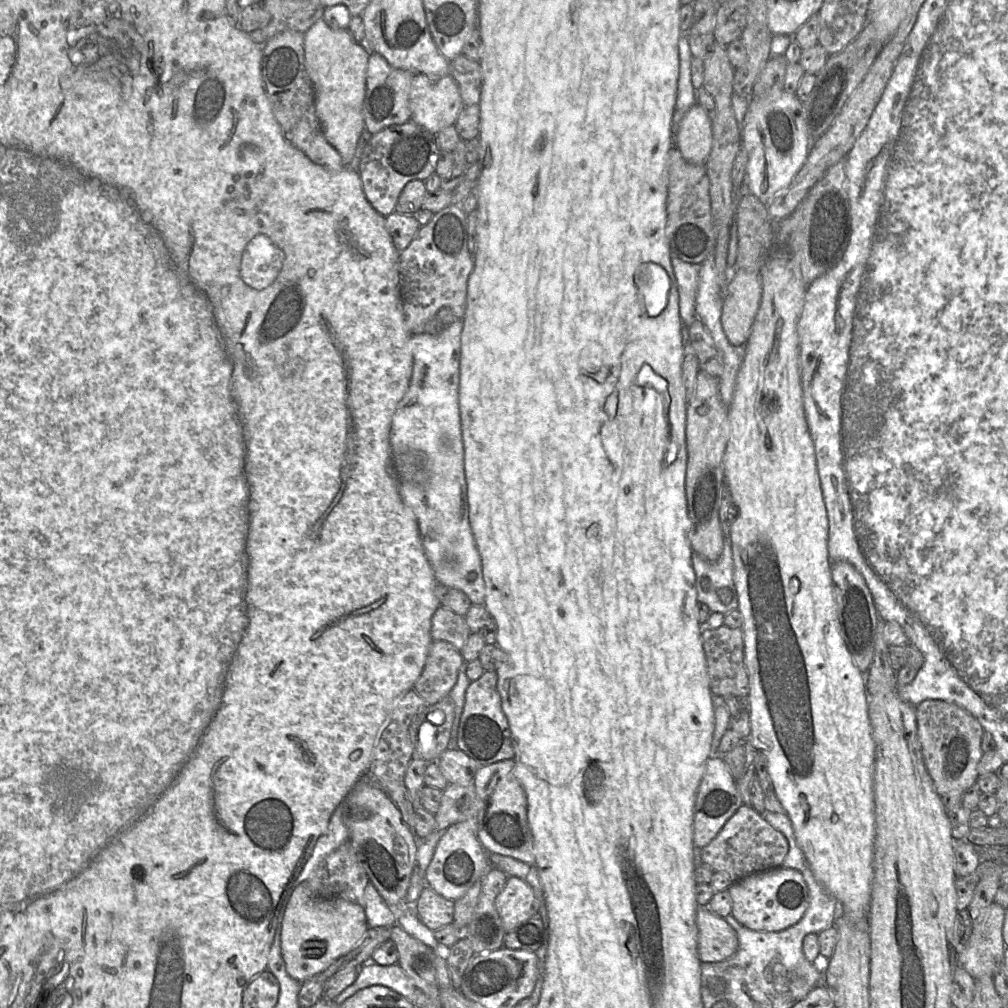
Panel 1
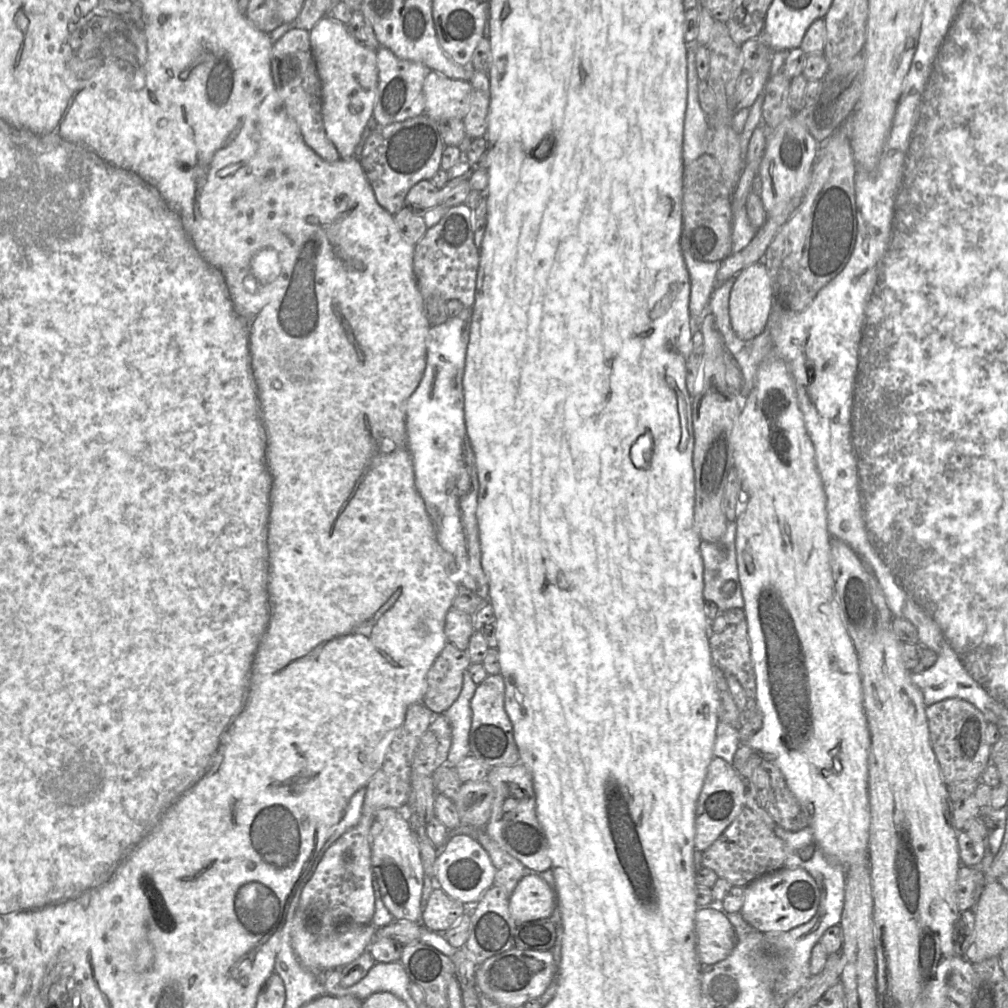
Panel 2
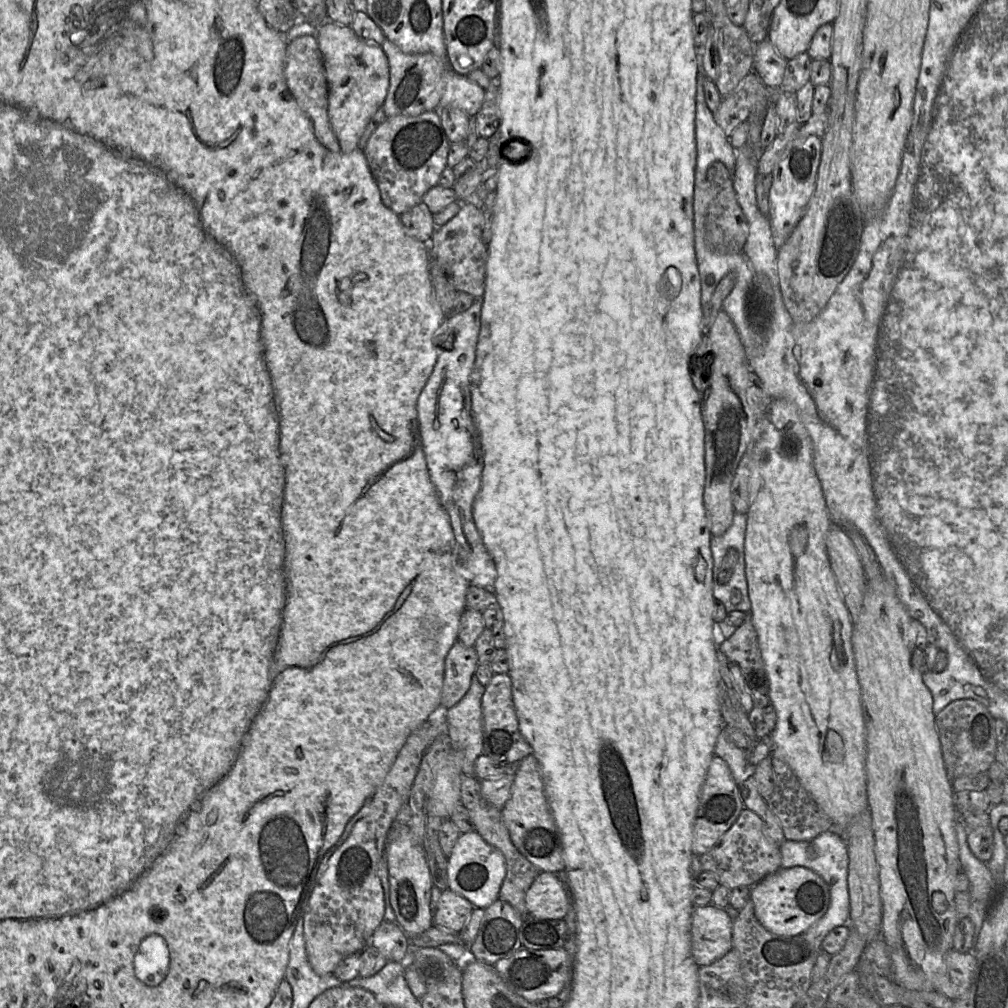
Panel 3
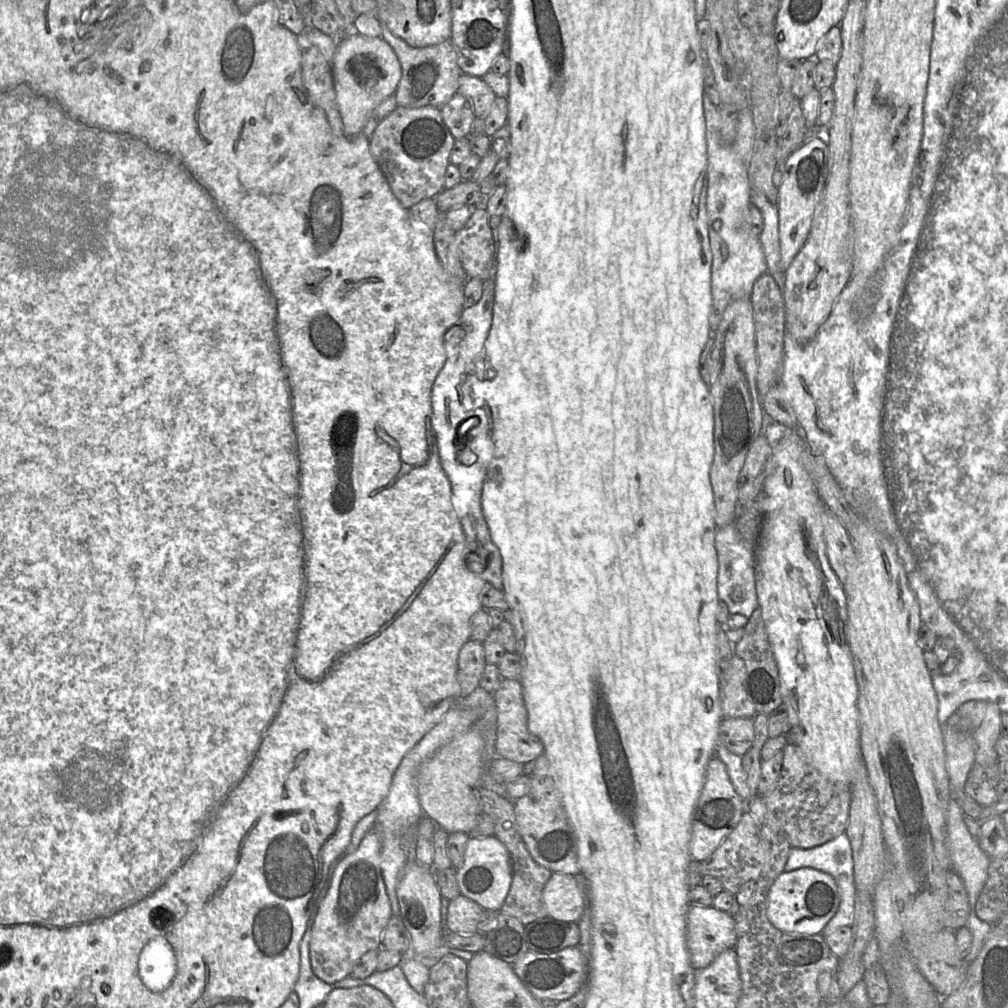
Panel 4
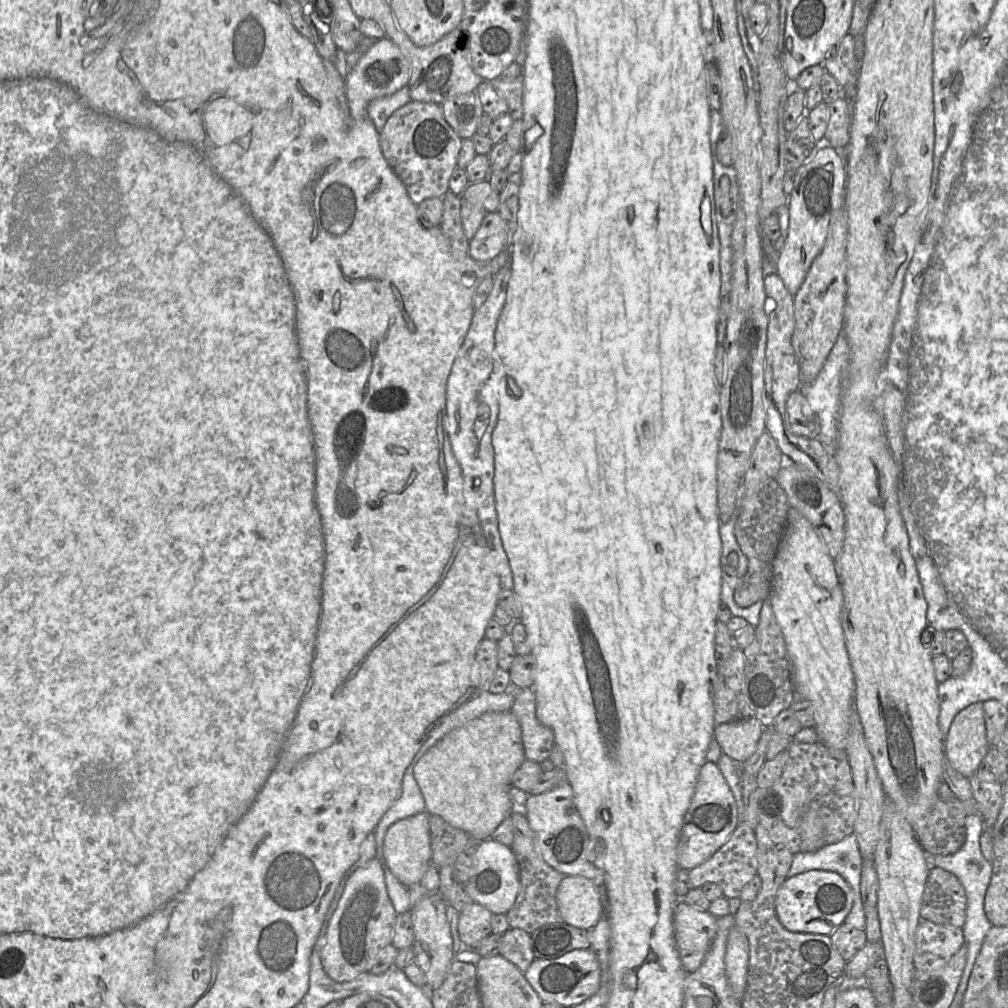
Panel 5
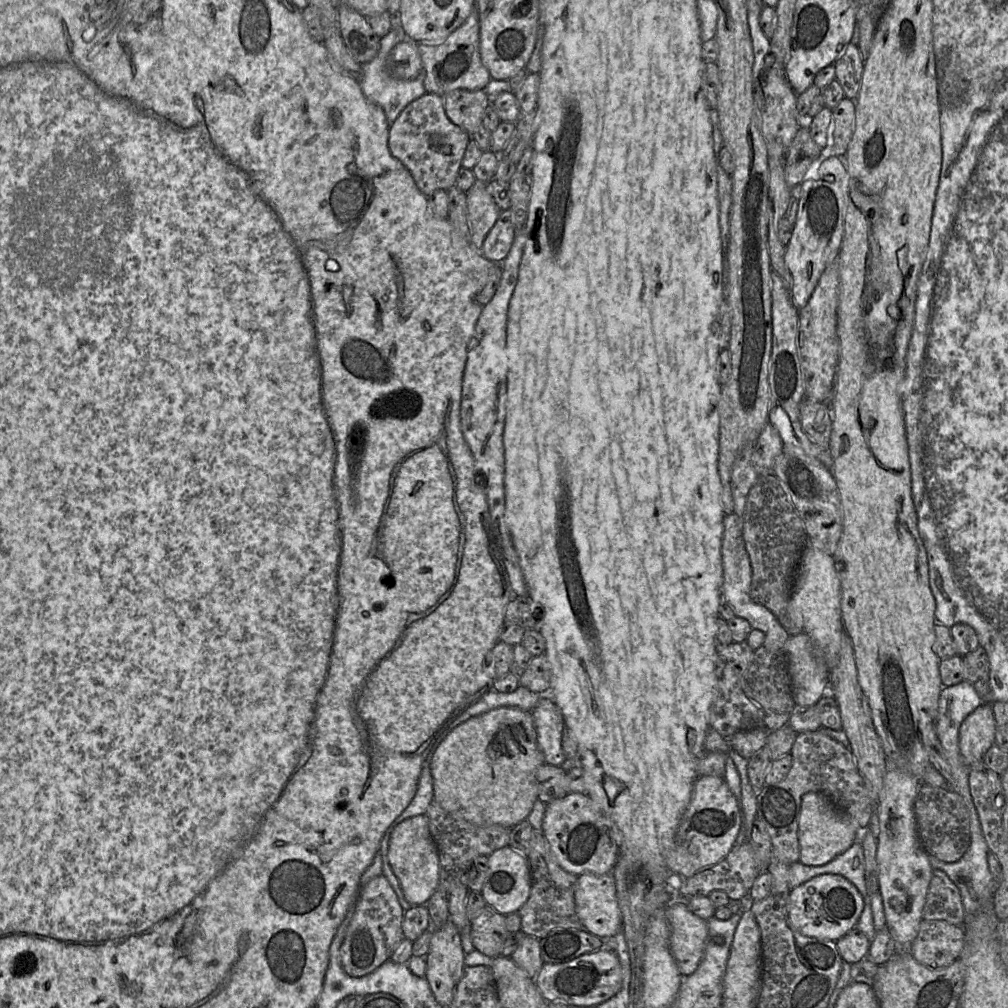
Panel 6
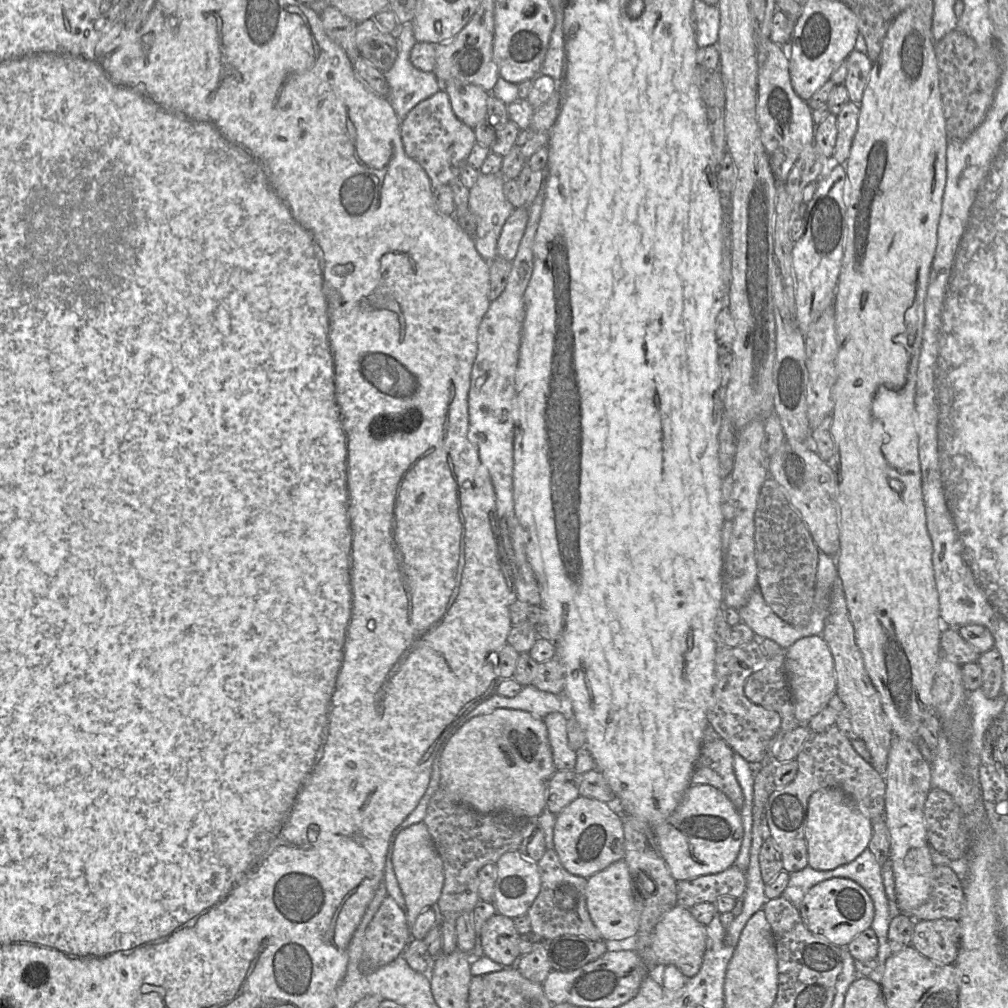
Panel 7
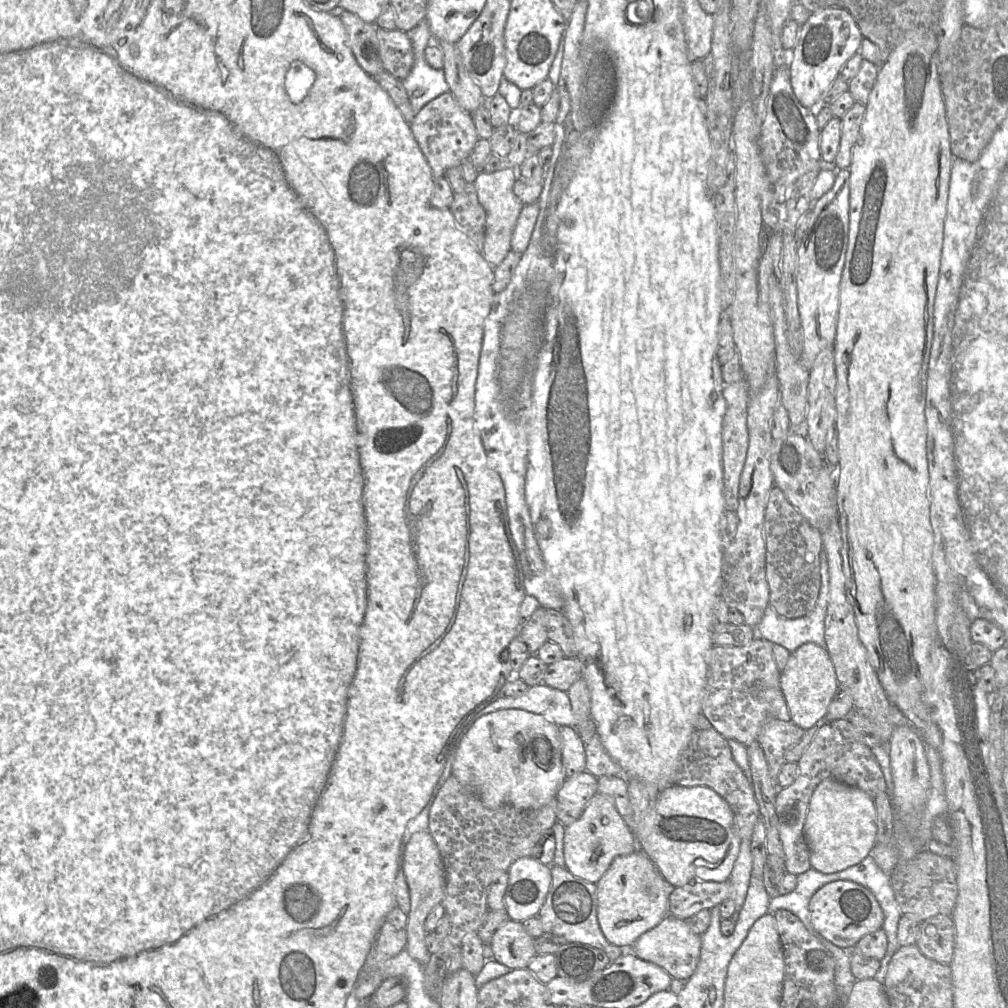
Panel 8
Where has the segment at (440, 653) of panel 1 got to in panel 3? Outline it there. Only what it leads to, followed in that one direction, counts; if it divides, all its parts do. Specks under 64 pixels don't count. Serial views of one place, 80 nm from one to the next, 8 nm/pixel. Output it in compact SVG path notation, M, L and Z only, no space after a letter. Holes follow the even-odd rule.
M455 642L444 662L443 686L440 700L441 710L450 709L467 693L479 665L474 647Z

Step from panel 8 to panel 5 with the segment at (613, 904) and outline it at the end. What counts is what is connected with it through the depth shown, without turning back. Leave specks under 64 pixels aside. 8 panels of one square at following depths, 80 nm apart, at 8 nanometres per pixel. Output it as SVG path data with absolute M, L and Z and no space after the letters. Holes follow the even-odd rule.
M564 876L556 903L563 922L580 929L589 930L605 917L602 885L582 876Z

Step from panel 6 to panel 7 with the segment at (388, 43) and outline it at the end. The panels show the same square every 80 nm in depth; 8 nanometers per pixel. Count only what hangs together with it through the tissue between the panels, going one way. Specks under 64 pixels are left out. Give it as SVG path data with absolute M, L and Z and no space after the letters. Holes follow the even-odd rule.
M411 23L398 24L392 33L397 38L398 55L393 66L384 73L389 86L387 98L397 117L402 121L419 102L429 98L441 85L431 72L415 68L410 61L410 51L417 42Z

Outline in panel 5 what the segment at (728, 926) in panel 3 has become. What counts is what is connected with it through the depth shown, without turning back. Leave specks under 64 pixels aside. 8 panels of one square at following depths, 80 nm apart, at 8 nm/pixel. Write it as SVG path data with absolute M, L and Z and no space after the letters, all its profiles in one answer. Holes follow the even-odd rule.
M678 900L674 909L674 935L687 974L704 962L716 935L716 921L709 911L698 910L684 900Z

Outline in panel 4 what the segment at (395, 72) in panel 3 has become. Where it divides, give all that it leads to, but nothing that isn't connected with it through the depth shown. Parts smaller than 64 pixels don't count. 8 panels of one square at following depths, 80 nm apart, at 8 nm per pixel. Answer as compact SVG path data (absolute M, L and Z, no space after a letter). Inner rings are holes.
M380 23L380 26L381 38L390 45L401 64L402 75L394 93L398 106L441 107L457 94L458 81L464 73L457 63L457 54L450 40L422 48L412 47L392 33L384 23Z

